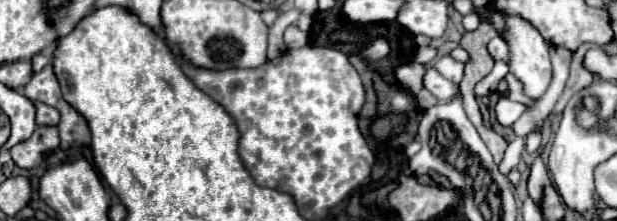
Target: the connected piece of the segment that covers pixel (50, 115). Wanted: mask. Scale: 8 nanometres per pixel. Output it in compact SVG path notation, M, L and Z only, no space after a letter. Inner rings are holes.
M35 103L37 105L37 125L39 127L57 127L61 121L61 113L55 107L49 107L45 103Z

